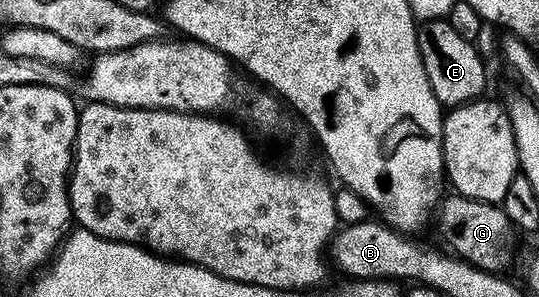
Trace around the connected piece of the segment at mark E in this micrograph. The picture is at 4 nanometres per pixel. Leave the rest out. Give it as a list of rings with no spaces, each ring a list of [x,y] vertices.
[[[444,18],[441,20],[424,20],[418,25],[419,49],[421,50],[421,62],[425,66],[425,74],[429,78],[429,86],[433,86],[433,94],[438,98],[440,105],[458,106],[469,104],[472,100],[480,99],[484,95],[483,87],[487,84],[487,68],[479,57],[476,45],[472,41],[460,38],[453,26]]]

